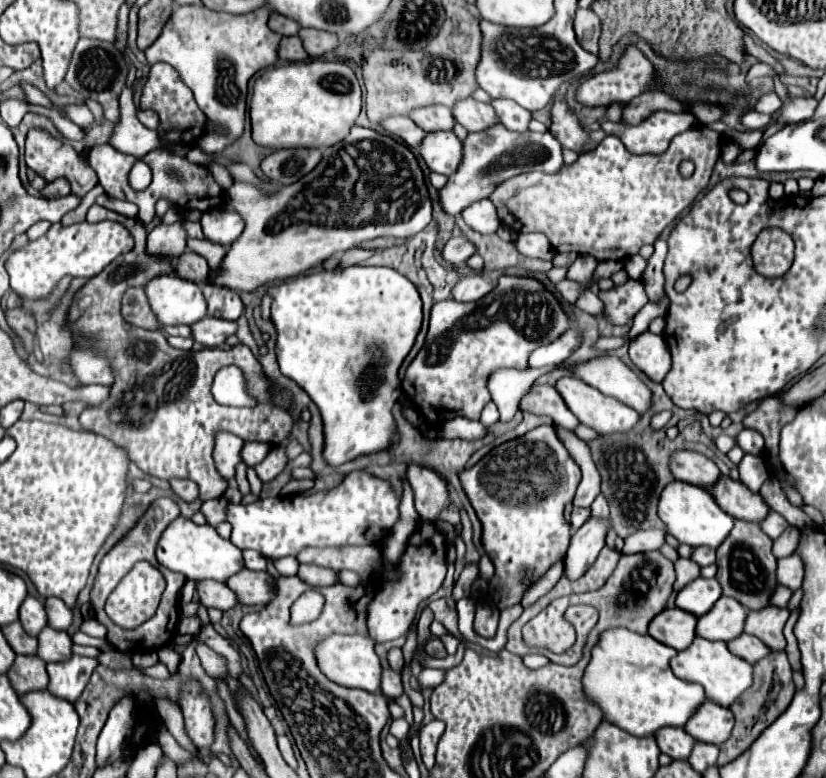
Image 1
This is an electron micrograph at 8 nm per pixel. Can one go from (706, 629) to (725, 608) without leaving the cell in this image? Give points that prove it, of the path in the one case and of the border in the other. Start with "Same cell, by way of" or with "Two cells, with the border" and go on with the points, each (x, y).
Same cell, by way of (715, 617)

